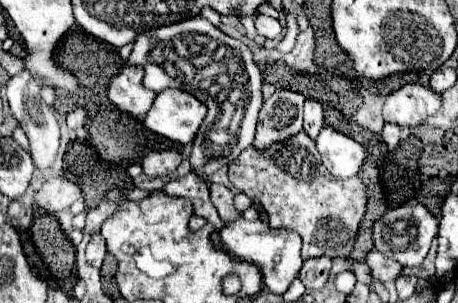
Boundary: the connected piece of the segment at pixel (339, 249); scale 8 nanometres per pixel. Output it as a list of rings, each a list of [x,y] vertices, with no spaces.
[[[304,130],[266,150],[248,146],[228,166],[228,178],[250,200],[260,202],[272,228],[296,230],[302,236],[302,258],[350,254],[366,210],[366,186],[358,176],[348,180],[334,178],[322,166],[316,144]]]

